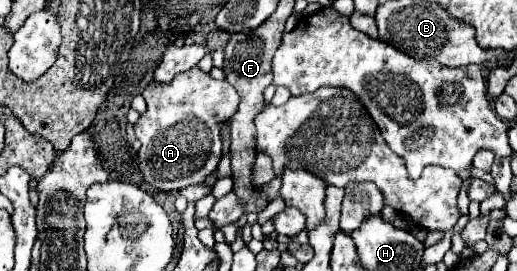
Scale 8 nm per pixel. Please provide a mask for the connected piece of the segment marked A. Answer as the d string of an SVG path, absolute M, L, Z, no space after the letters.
M199 65L173 77L169 85L149 85L143 91L147 111L135 123L135 135L141 141L137 167L143 181L159 191L179 191L203 183L221 159L219 123L237 110L237 91L225 79L213 79Z

